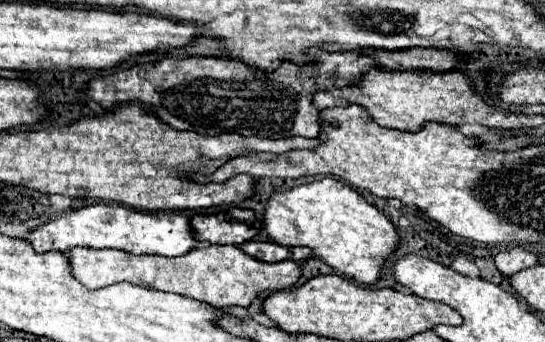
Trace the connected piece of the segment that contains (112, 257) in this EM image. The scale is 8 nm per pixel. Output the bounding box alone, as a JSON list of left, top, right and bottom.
[68,246,302,308]

